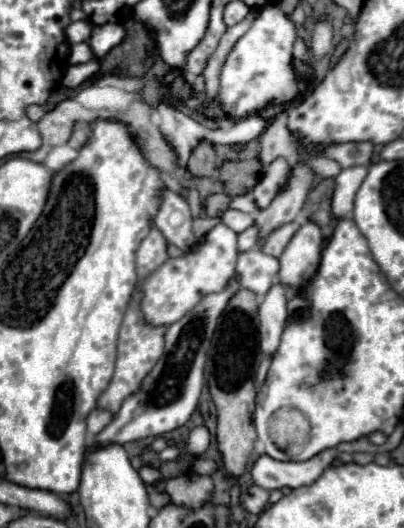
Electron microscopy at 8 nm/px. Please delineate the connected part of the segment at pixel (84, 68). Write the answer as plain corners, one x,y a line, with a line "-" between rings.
92,58
86,64
78,64
78,66
70,66
62,78
62,86
68,88
78,88
82,82
90,80
92,76
100,76
100,60

